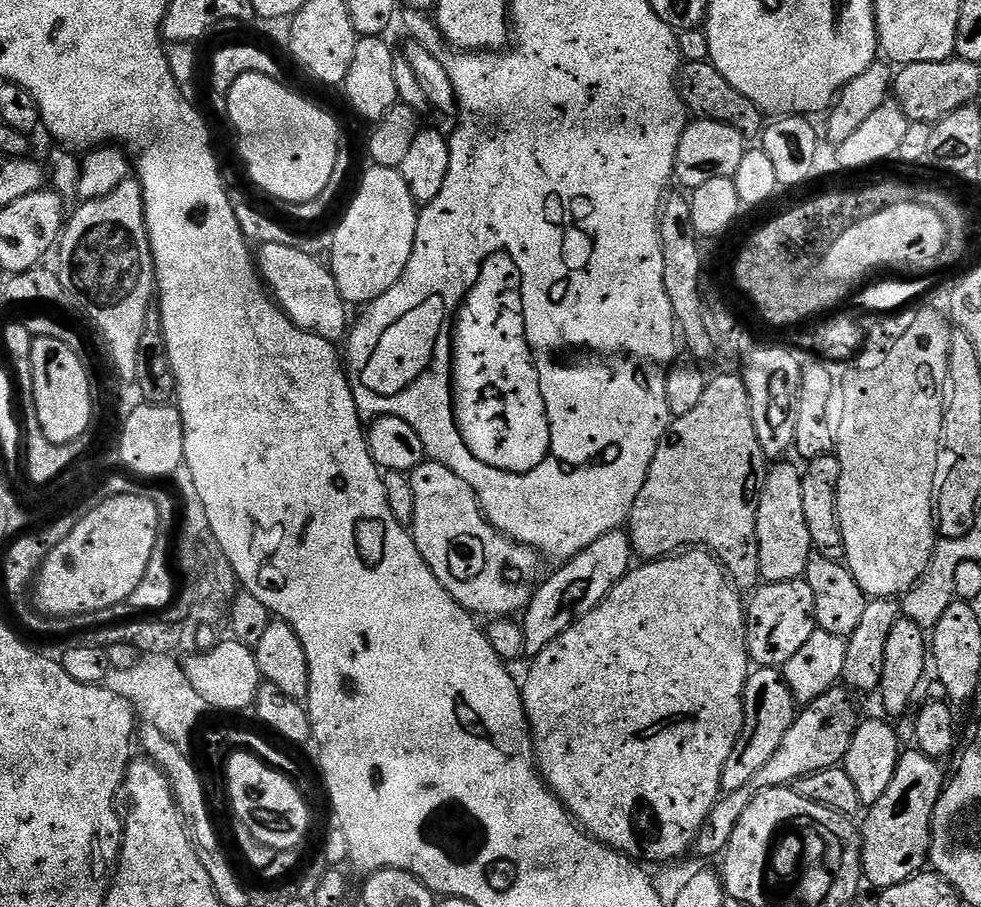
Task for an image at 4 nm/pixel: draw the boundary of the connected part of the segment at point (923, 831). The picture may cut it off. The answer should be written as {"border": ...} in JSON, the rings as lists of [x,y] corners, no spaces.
{"border":[[[919,750],[911,751],[901,751],[894,778],[890,786],[886,786],[886,794],[870,805],[864,828],[862,824],[860,855],[864,858],[864,876],[876,890],[906,882],[929,863],[932,815],[940,793],[944,791],[946,772],[944,776],[939,759]]]}

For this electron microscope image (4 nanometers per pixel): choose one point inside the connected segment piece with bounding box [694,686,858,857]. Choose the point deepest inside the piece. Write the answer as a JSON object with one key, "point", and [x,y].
{"point":[819,738]}

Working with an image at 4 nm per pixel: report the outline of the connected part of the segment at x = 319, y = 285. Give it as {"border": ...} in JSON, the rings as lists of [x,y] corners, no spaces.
{"border":[[[259,245],[260,279],[283,312],[288,313],[299,328],[323,340],[343,341],[350,328],[349,305],[344,303],[338,282],[334,282],[331,267],[325,261],[323,264],[322,261],[315,260],[310,253],[311,251],[294,246]]]}

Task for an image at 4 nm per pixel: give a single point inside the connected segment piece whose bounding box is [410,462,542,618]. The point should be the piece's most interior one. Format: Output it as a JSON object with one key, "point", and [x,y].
{"point":[487,572]}

